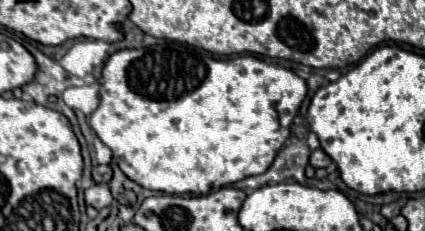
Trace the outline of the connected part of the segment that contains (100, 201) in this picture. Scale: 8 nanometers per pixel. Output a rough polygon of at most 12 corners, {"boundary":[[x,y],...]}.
{"boundary":[[94,184],[84,192],[86,204],[102,210],[112,202],[108,184]]}

